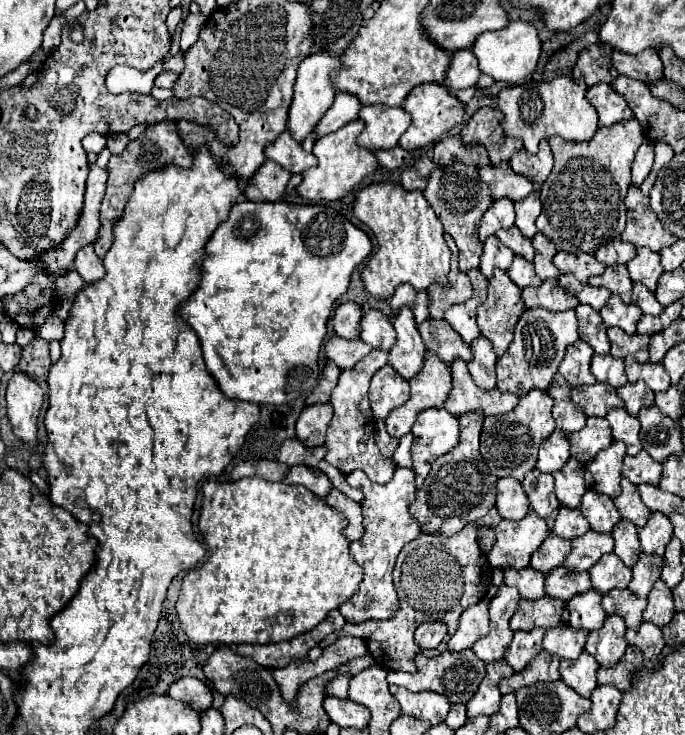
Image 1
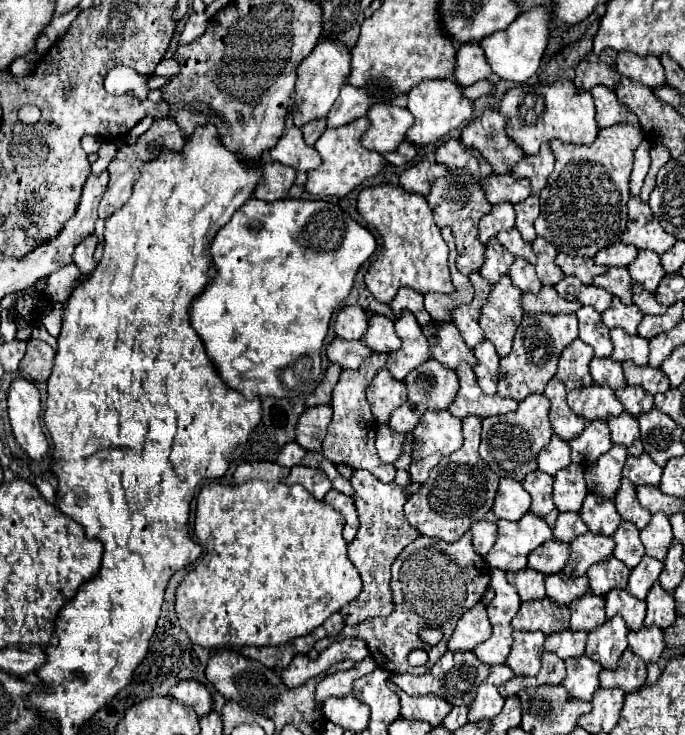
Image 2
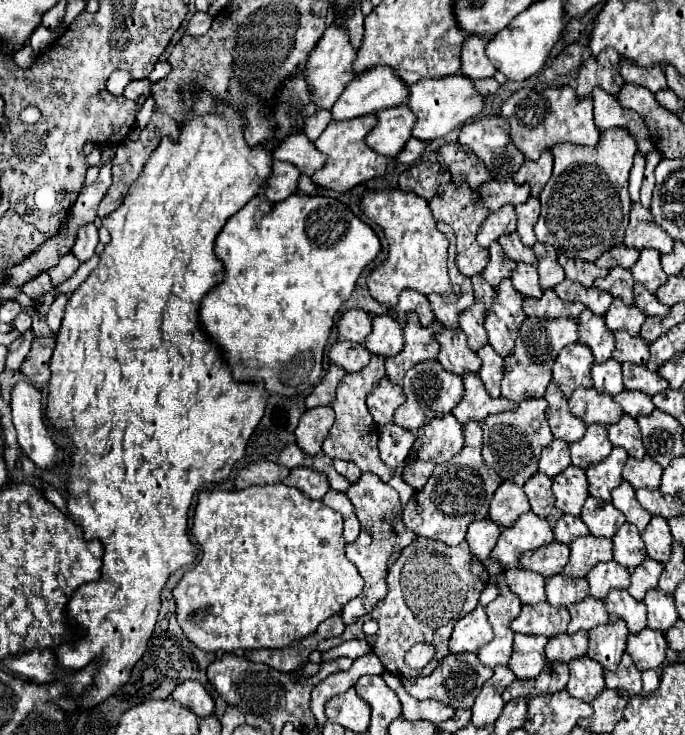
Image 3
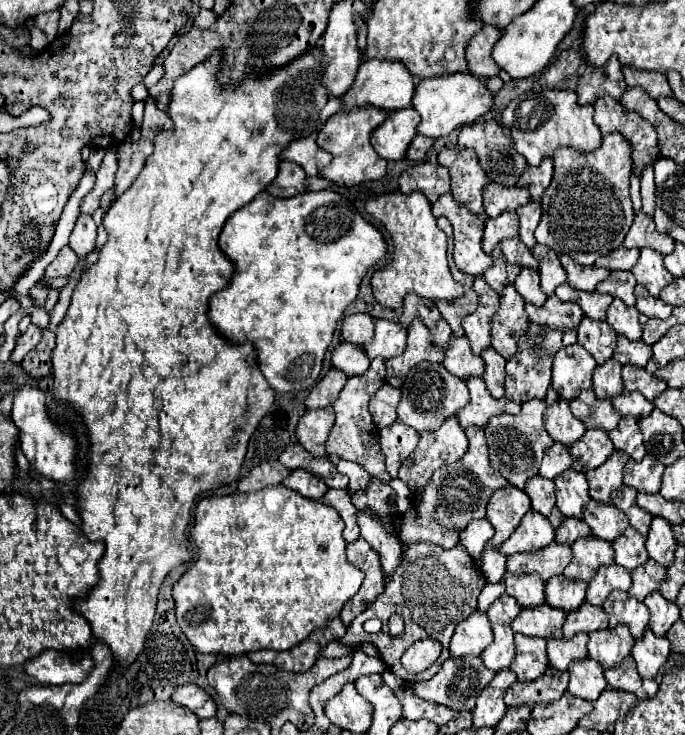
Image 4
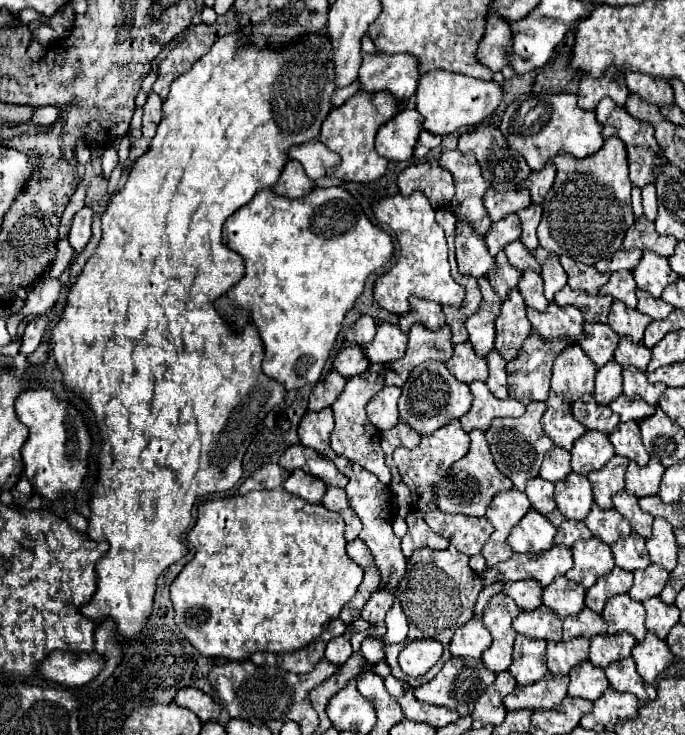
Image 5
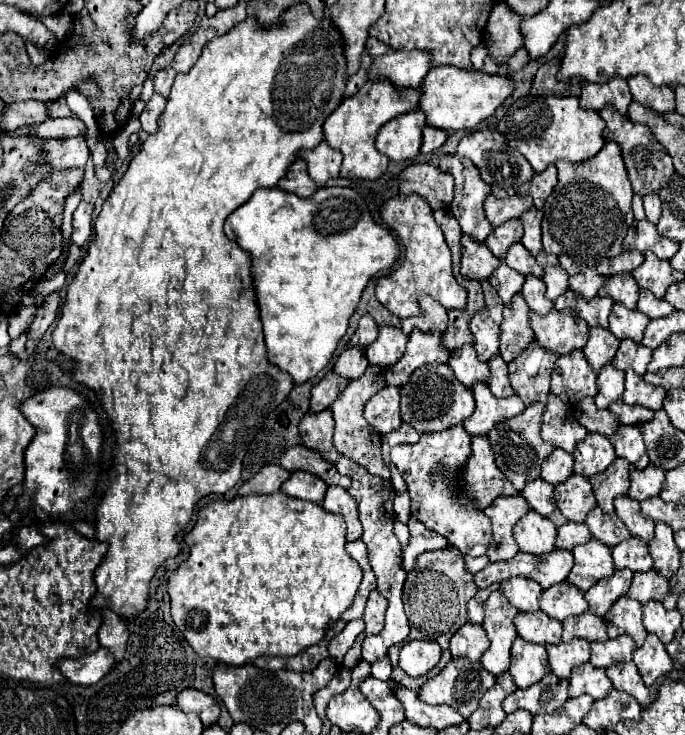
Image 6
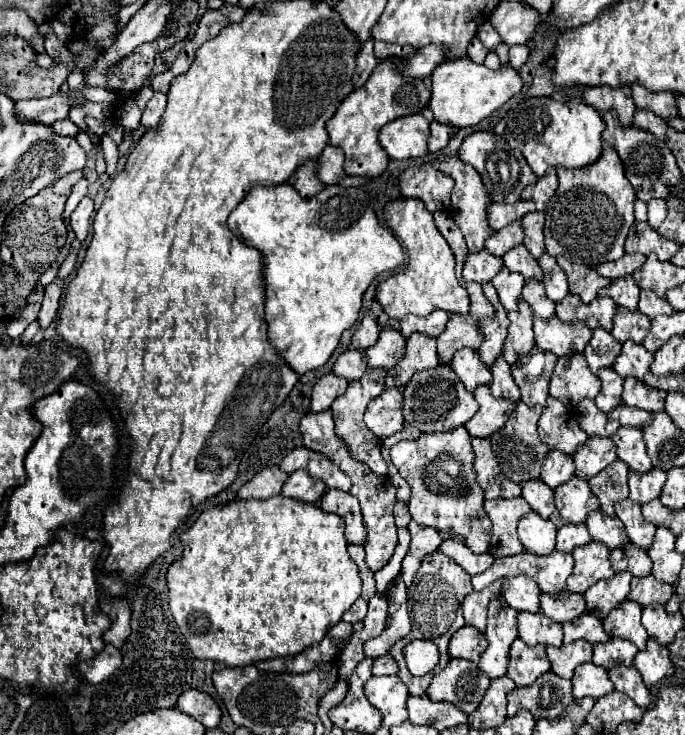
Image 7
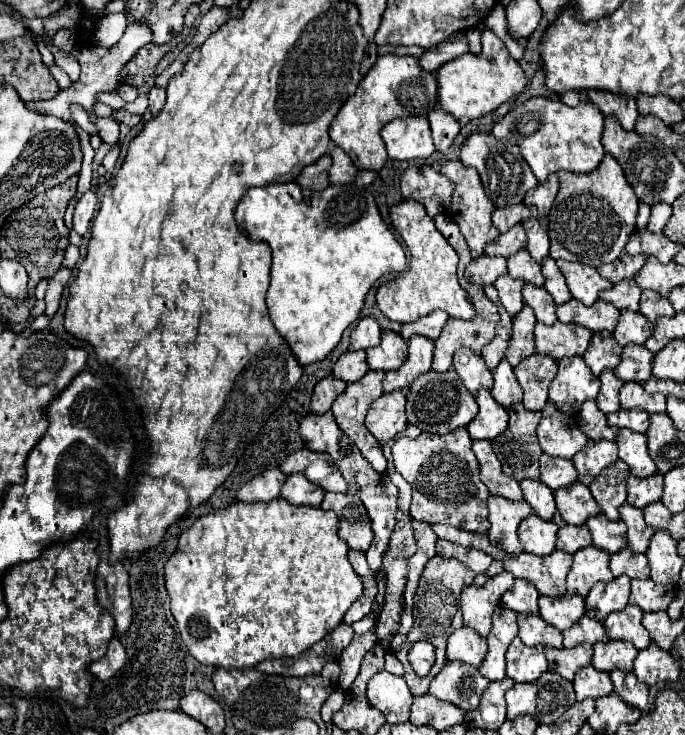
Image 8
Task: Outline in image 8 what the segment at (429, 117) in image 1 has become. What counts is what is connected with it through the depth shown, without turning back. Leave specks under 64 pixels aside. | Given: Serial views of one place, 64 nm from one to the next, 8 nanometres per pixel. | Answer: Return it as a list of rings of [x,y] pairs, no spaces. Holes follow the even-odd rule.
[[[482,30],[482,54],[462,54],[438,68],[438,104],[444,112],[452,114],[460,124],[472,122],[488,112],[494,112],[500,104],[520,94],[526,86],[526,76],[516,60],[510,58],[504,42],[490,30]]]

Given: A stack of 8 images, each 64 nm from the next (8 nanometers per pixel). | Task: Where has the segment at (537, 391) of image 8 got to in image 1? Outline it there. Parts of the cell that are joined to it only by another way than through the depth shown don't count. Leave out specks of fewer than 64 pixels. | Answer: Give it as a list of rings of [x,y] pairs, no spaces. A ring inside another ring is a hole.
[[[528,308],[514,328],[514,340],[508,352],[496,364],[498,388],[504,392],[512,392],[516,396],[524,396],[526,392],[540,388],[546,390],[558,372],[558,364],[566,354],[566,346],[578,340],[578,320],[574,310],[550,312],[546,308]]]

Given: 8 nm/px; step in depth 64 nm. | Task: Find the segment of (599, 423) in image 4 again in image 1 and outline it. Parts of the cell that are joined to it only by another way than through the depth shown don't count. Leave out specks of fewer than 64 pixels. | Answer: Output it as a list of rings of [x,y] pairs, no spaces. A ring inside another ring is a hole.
[[[596,382],[592,386],[574,386],[572,400],[576,400],[576,404],[580,404],[584,408],[586,416],[606,416],[606,412],[610,408],[624,406],[624,402],[618,398],[616,390],[602,382]]]

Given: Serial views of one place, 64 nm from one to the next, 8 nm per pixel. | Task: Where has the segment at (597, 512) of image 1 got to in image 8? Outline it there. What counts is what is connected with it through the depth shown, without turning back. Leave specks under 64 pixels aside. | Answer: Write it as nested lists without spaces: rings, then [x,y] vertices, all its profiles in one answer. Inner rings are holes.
[[[598,514],[598,516],[590,516],[586,520],[586,526],[592,534],[594,546],[608,550],[610,554],[628,546],[626,544],[626,524],[622,520],[612,522],[604,514]]]

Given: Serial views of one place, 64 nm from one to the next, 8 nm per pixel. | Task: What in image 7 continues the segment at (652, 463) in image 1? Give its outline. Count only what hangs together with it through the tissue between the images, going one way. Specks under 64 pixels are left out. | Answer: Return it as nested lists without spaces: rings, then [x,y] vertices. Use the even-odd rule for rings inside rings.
[[[652,468],[644,474],[638,474],[634,470],[630,470],[628,476],[628,484],[630,484],[630,496],[628,498],[638,498],[638,504],[644,504],[644,500],[640,498],[658,498],[662,492],[662,486],[666,482],[666,472],[660,468]]]

